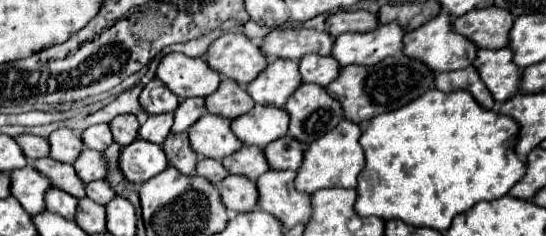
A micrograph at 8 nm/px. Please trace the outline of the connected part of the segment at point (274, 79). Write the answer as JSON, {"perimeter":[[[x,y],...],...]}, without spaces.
{"perimeter":[[[279,58],[273,60],[255,80],[247,84],[247,92],[257,104],[281,108],[299,84],[299,62]]]}

